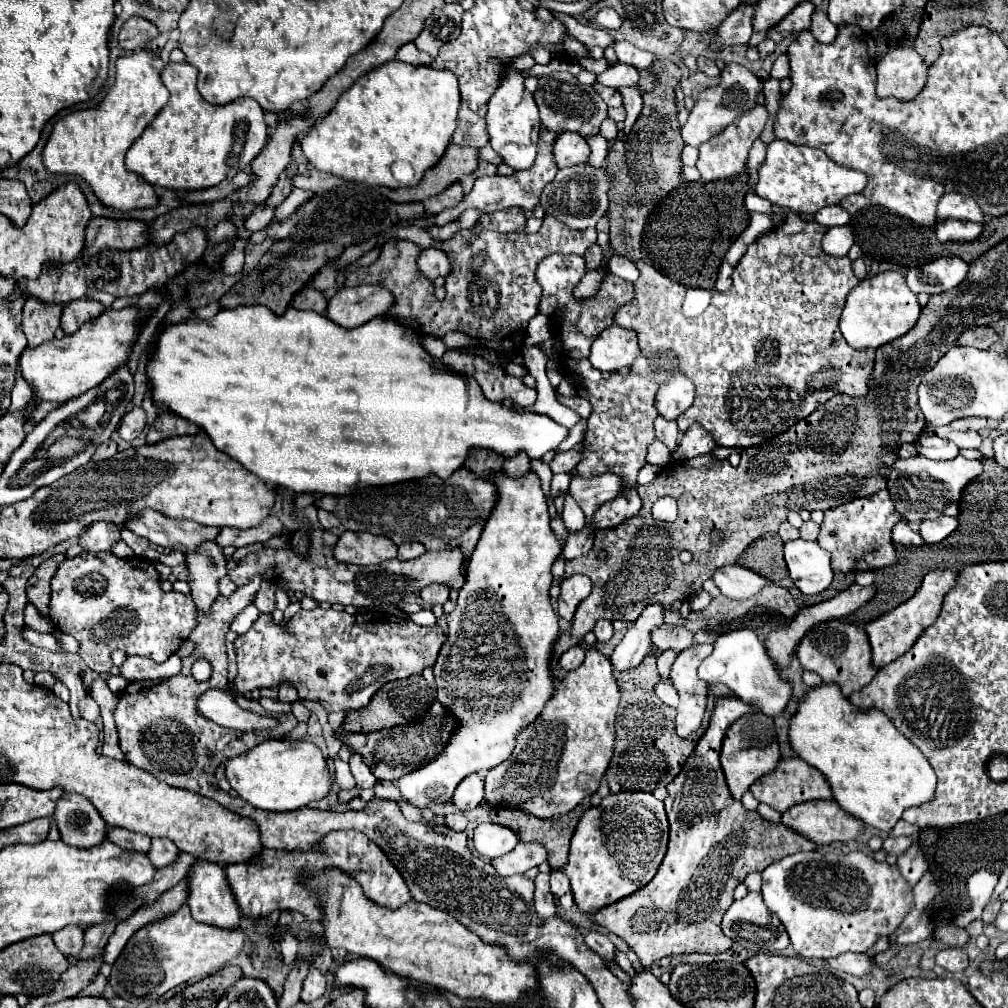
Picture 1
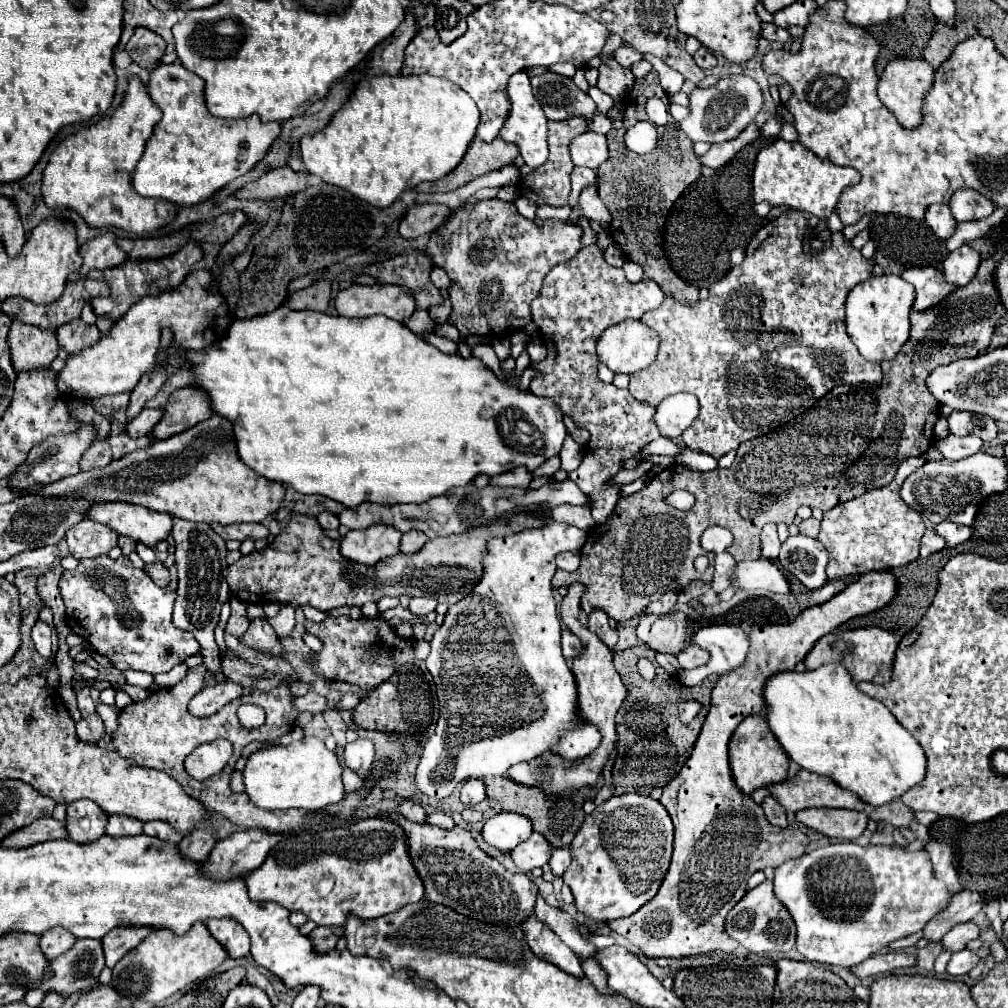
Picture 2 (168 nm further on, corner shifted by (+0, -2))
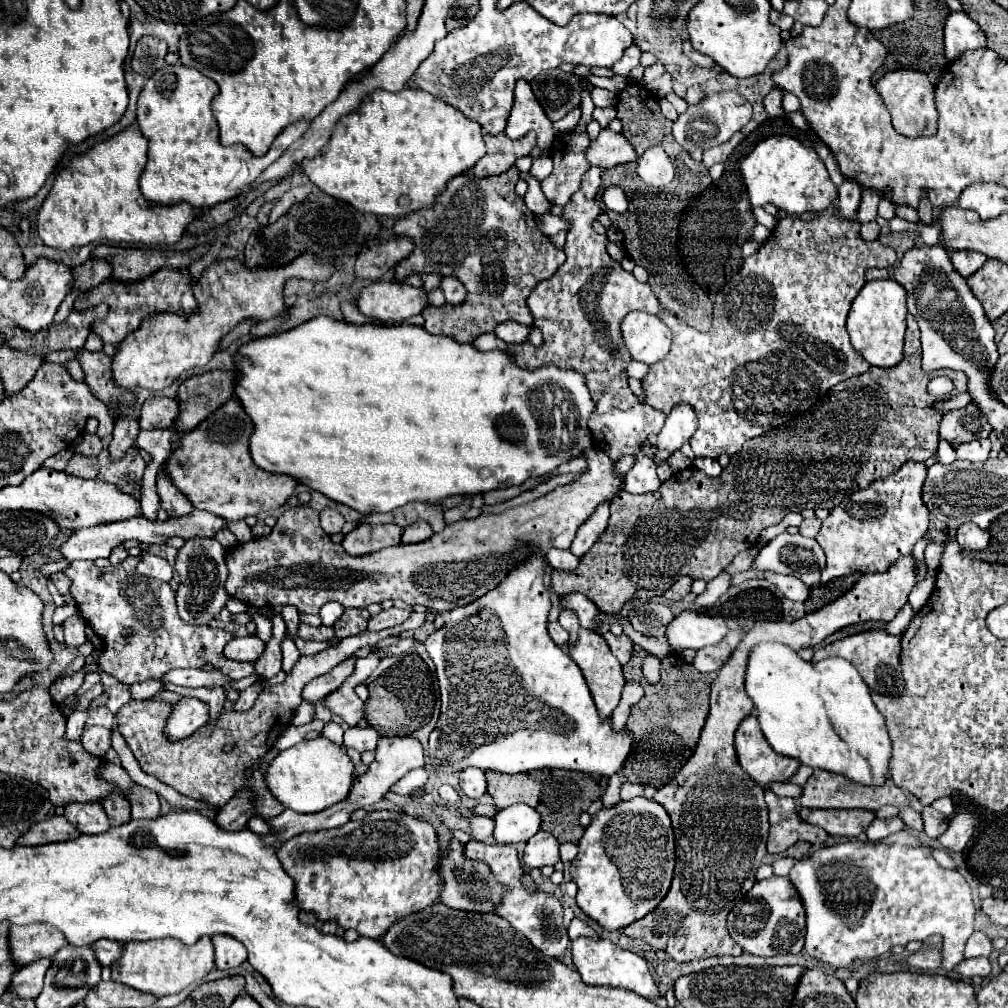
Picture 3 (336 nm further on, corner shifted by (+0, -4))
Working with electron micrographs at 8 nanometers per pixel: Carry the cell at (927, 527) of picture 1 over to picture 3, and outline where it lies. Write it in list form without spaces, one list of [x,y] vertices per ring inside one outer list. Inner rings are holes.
[[[968,521],[964,525],[958,527],[956,531],[956,541],[964,547],[964,549],[970,549],[970,551],[982,551],[990,545],[990,533],[980,529],[976,523]]]

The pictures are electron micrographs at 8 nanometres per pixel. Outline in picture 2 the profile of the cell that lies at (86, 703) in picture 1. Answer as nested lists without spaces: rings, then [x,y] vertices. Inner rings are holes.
[[[92,713],[76,723],[76,731],[82,741],[98,741],[104,735],[104,723],[98,713]]]

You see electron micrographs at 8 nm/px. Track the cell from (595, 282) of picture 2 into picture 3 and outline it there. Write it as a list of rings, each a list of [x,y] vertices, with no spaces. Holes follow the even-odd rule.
[[[590,167],[582,179],[582,187],[568,205],[564,207],[564,217],[572,221],[572,229],[566,237],[564,265],[546,281],[536,285],[532,295],[528,297],[528,309],[534,317],[534,327],[542,331],[544,343],[540,347],[532,347],[526,343],[507,345],[494,333],[480,335],[474,345],[480,351],[488,349],[506,349],[513,361],[524,369],[536,369],[548,363],[556,363],[558,367],[576,367],[588,379],[588,387],[592,391],[592,399],[596,403],[596,413],[588,421],[590,431],[594,433],[594,443],[598,449],[604,449],[612,459],[622,455],[636,455],[636,465],[626,473],[624,489],[630,493],[656,493],[662,485],[656,475],[656,463],[640,453],[640,443],[650,435],[662,429],[666,415],[642,405],[628,387],[626,367],[632,361],[628,353],[620,323],[630,311],[639,310],[656,315],[660,303],[652,293],[648,283],[640,283],[632,273],[624,271],[618,261],[614,261],[608,251],[606,235],[598,235],[592,229],[592,221],[602,213],[596,195],[602,181],[602,169]]]

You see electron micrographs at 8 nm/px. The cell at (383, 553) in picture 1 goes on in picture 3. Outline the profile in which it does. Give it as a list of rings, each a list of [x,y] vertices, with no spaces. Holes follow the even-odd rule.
[[[394,523],[358,525],[348,535],[344,535],[342,547],[350,555],[366,555],[366,553],[380,551],[384,547],[400,545],[400,537],[402,537],[402,529]]]

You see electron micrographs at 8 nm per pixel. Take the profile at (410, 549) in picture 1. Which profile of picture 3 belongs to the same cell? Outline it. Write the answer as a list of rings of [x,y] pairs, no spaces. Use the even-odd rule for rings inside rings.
[[[418,521],[418,523],[412,523],[404,529],[402,533],[402,543],[420,543],[420,541],[426,541],[428,537],[432,537],[432,527],[430,523],[426,521]]]

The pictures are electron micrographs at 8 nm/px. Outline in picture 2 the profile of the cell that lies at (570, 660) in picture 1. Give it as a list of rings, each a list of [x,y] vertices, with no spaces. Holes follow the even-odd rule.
[[[562,631],[562,653],[564,653],[566,661],[572,661],[582,653],[580,639],[570,631]]]

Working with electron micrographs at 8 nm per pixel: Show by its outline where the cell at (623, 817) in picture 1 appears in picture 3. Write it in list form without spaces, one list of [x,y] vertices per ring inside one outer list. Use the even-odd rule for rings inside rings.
[[[634,797],[630,801],[620,801],[610,809],[600,809],[578,841],[578,847],[580,851],[570,865],[570,877],[578,885],[576,901],[580,909],[604,929],[618,931],[628,927],[630,923],[652,913],[666,897],[674,871],[674,831],[668,813],[654,799]]]

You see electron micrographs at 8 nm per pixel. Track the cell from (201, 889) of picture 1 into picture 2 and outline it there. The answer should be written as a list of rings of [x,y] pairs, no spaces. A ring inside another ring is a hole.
[[[222,917],[222,919],[208,919],[204,923],[208,931],[226,947],[230,957],[246,957],[250,953],[250,937],[244,933],[244,927],[232,919],[232,917]]]

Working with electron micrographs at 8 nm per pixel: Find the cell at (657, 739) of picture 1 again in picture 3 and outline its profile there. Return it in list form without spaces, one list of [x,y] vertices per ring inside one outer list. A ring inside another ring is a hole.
[[[636,645],[632,663],[624,667],[626,681],[638,681],[646,693],[632,707],[632,713],[628,717],[628,731],[634,735],[634,745],[622,773],[630,783],[652,785],[658,789],[670,783],[682,765],[692,757],[700,739],[700,731],[708,717],[708,695],[716,673],[700,673],[692,667],[692,663],[684,661],[682,655],[670,653],[660,659],[660,681],[652,685],[642,675],[644,657],[648,657],[648,651]]]

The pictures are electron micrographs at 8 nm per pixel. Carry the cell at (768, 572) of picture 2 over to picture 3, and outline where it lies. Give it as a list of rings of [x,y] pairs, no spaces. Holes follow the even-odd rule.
[[[766,571],[766,579],[770,583],[774,583],[778,589],[782,589],[782,593],[792,599],[792,601],[798,601],[798,603],[804,603],[808,597],[810,597],[810,589],[808,585],[804,585],[800,579],[792,577],[792,575],[778,575],[778,573],[768,573]]]

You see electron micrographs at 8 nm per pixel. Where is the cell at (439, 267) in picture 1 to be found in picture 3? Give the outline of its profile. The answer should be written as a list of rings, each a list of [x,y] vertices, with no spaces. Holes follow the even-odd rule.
[[[444,277],[442,283],[440,283],[440,287],[444,291],[446,303],[450,303],[450,305],[464,303],[464,299],[466,299],[466,287],[456,277]]]

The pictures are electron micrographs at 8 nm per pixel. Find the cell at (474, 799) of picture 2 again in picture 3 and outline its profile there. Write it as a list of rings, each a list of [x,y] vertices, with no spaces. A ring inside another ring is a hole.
[[[466,767],[460,771],[460,789],[470,799],[480,799],[486,793],[486,779],[484,771],[476,767]]]

